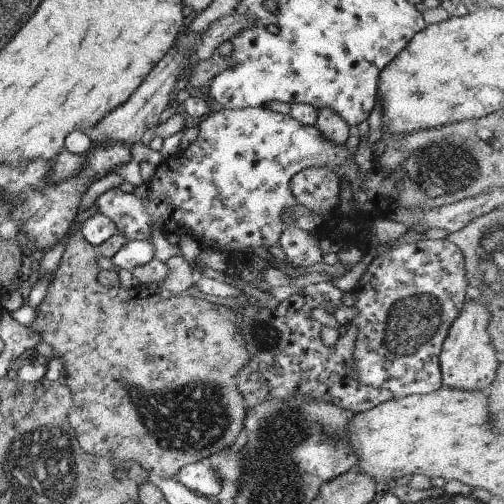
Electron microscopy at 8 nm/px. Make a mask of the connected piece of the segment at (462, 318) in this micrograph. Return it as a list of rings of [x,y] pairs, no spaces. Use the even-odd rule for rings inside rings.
[[[481,297],[462,305],[459,315],[453,320],[447,337],[443,340],[438,355],[441,388],[461,391],[486,392],[494,380],[499,362],[486,332],[489,314]]]

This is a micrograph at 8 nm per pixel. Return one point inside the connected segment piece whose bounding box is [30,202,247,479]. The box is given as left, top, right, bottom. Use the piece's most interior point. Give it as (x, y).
(126, 361)

